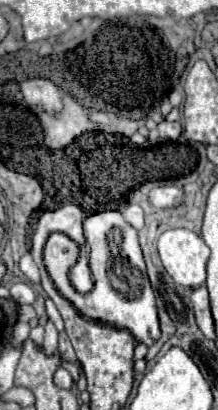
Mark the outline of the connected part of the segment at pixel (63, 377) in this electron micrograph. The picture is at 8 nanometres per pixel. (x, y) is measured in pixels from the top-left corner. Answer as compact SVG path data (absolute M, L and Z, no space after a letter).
M59 368L59 370L55 372L55 384L57 384L59 388L71 390L71 386L73 386L73 378L71 378L71 374L69 374L65 368Z

